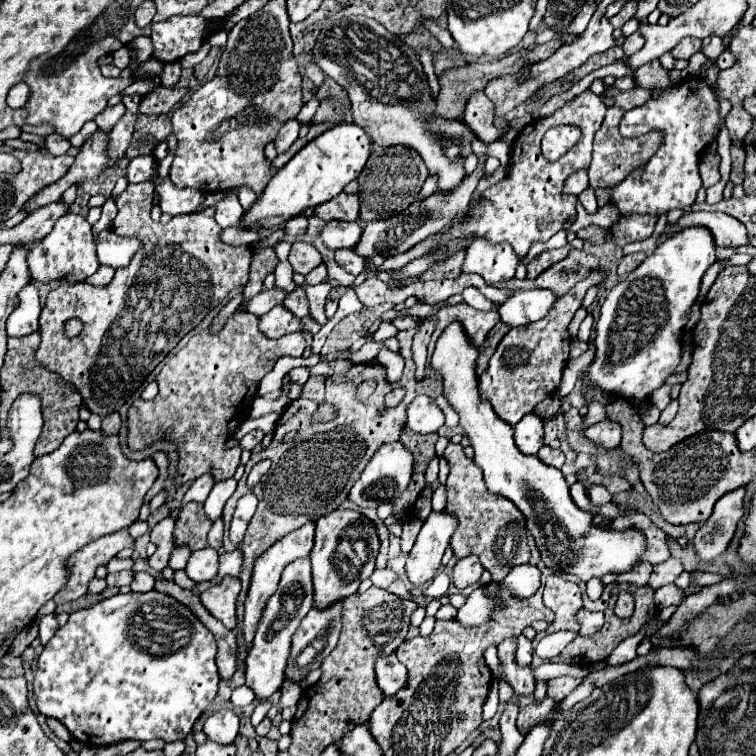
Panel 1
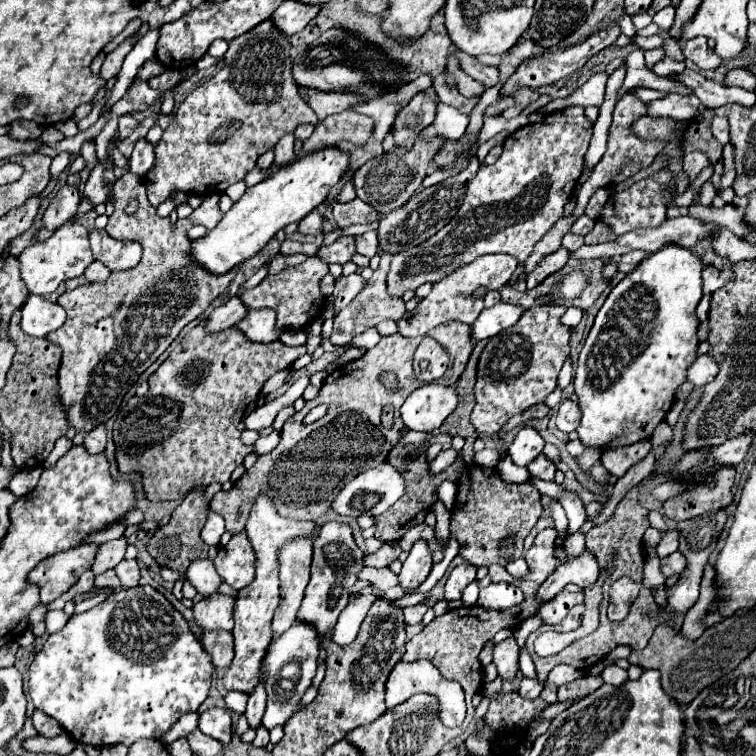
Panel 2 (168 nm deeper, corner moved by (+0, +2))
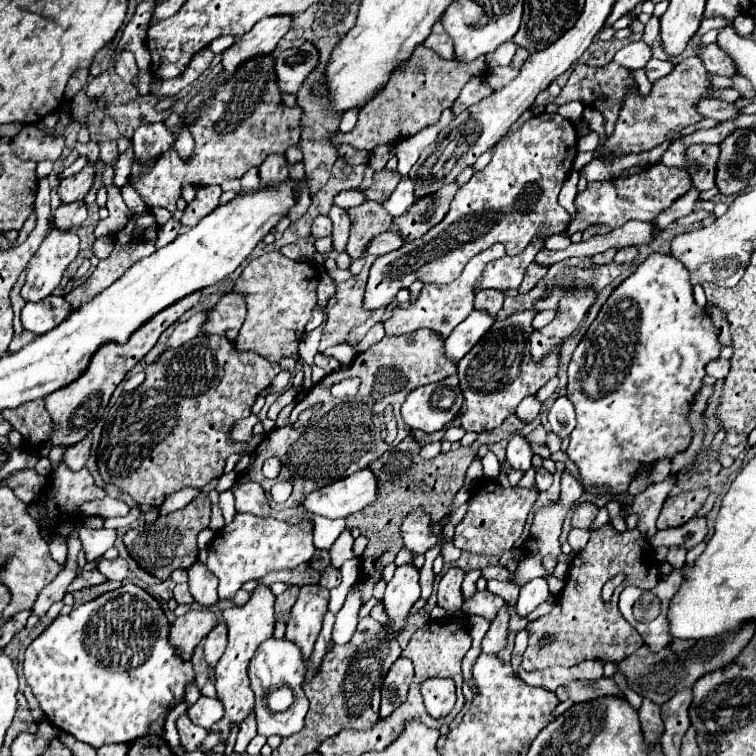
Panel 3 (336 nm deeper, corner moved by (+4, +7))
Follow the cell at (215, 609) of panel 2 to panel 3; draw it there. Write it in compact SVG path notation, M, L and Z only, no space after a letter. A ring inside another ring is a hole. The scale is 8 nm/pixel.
M200 608L200 610L190 610L188 614L176 618L170 624L170 634L168 640L172 644L172 648L176 648L176 652L180 654L180 658L186 662L188 658L192 658L194 648L198 646L198 642L218 624L216 614L212 610Z

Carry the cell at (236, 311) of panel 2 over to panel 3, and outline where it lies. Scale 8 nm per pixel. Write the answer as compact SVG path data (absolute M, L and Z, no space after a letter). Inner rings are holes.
M196 312L186 322L176 324L174 332L170 334L170 338L166 342L166 348L180 348L184 342L196 338L200 334L200 324L204 324L204 316L206 316L206 312Z

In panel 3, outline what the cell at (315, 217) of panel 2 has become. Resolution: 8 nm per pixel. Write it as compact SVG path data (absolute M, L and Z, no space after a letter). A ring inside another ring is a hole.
M318 216L312 224L312 236L316 238L324 238L324 236L330 236L332 234L332 222L328 216Z

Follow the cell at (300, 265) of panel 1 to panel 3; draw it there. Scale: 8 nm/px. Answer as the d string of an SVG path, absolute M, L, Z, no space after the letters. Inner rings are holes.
M276 250L250 260L234 286L234 290L244 294L248 302L248 316L234 348L238 352L256 352L268 362L298 358L298 342L304 336L304 326L316 306L318 280L320 274L314 266L290 260Z

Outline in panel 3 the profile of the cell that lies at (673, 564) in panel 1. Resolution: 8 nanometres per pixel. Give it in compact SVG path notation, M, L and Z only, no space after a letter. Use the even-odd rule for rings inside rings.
M672 546L670 552L668 552L668 562L672 568L682 568L686 562L684 562L684 556L686 556L686 548L684 546Z

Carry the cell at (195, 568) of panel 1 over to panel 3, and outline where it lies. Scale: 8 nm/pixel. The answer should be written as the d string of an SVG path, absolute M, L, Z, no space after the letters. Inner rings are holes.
M192 564L192 568L188 568L188 576L190 594L200 606L212 608L214 604L218 604L218 580L216 576L212 576L212 572L208 572L208 568L204 568L204 564Z

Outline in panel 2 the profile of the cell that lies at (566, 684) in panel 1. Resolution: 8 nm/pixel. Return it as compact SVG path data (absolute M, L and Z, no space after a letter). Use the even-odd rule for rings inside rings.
M584 675L572 683L566 683L562 687L558 687L558 701L566 701L566 699L580 699L588 693L592 693L594 689L598 689L602 685L600 677L594 675Z

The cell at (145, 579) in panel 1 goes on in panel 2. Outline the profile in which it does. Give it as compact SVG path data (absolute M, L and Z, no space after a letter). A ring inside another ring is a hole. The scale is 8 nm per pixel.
M124 559L124 561L120 561L120 563L114 567L114 571L118 573L124 589L136 587L138 581L140 581L140 569L138 569L136 559Z

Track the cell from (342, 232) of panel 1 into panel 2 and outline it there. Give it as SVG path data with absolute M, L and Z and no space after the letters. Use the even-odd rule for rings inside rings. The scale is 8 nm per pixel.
M366 231L364 235L356 235L354 237L354 243L356 243L356 249L360 255L366 255L366 257L374 257L378 253L378 239L376 239L376 231Z

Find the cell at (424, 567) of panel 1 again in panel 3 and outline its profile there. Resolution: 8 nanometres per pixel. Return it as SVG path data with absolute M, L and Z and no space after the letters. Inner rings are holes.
M400 566L394 572L394 578L388 582L382 604L388 614L388 622L384 624L386 634L390 640L398 638L410 614L410 608L420 598L420 584L418 584L418 568L416 566Z

